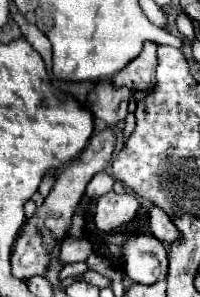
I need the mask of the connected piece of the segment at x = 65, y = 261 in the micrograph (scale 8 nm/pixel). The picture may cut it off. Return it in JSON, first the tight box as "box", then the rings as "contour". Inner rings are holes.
{"box":[59,237,91,265],"contour":[[[65,237],[61,243],[59,251],[59,263],[61,265],[71,265],[71,263],[81,263],[87,261],[91,255],[91,243],[85,237]]]}

